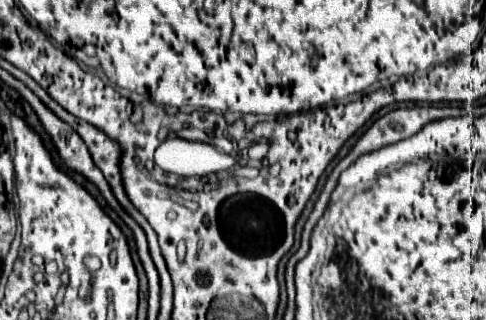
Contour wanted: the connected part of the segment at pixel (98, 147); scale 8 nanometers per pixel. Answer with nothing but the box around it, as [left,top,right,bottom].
[36,85,132,209]

